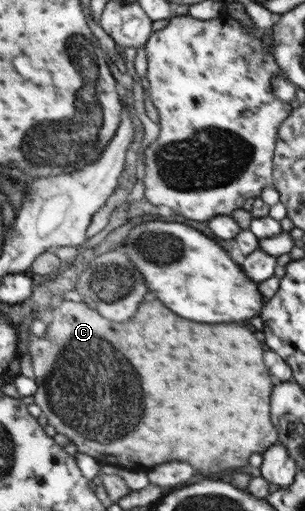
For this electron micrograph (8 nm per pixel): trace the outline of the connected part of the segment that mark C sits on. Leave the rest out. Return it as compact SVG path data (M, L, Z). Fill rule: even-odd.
M64 300L54 308L51 321L45 326L44 336L33 336L29 334L27 344L23 346L23 352L28 353L31 358L31 369L34 382L38 386L38 392L34 393L34 404L38 406L38 400L46 406L38 406L41 412L41 419L53 426L55 432L63 434L76 446L78 452L83 452L90 456L100 465L110 465L122 467L132 471L143 471L152 468L156 464L168 462L168 460L180 460L188 462L196 472L204 474L216 474L222 470L232 470L232 468L244 468L248 466L250 454L262 454L272 442L277 442L276 430L270 424L268 418L268 394L272 388L272 380L268 376L268 370L262 362L262 348L256 336L246 330L240 324L198 324L184 320L170 312L166 306L162 306L158 300L152 302L142 302L136 310L136 314L128 322L112 322L104 319L96 310L91 310L82 302L70 302Z

